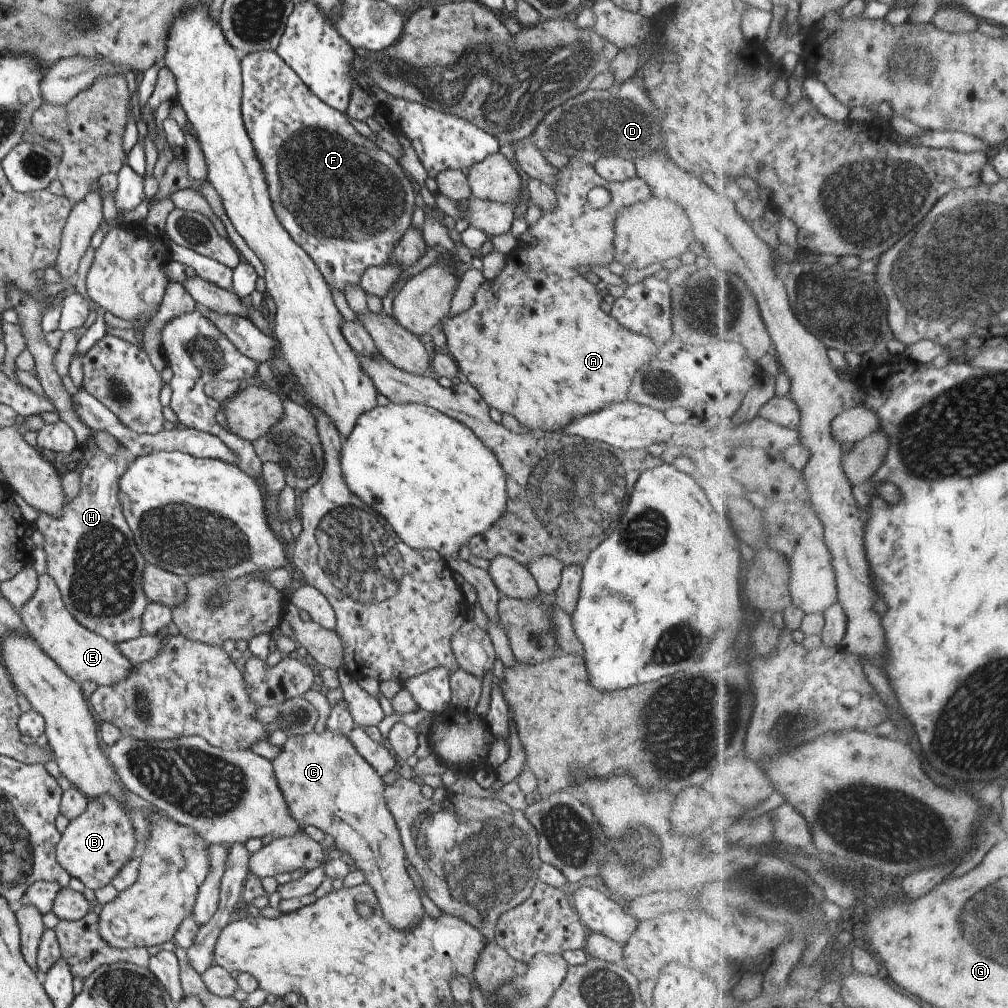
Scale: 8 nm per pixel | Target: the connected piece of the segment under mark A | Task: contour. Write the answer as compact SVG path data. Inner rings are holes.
M567 157L570 161L569 167L563 170L556 170L556 184L551 187L553 190L553 198L555 202L551 205L551 210L542 212L539 220L528 228L529 236L536 240L535 244L524 243L521 246L515 246L505 258L505 266L498 276L490 281L484 280L474 292L474 301L471 306L465 308L457 316L447 318L444 322L443 333L445 336L445 352L449 353L458 371L465 376L465 380L469 383L479 394L480 398L485 401L488 407L495 408L501 414L510 414L519 422L524 430L531 431L551 431L553 433L559 432L568 425L573 419L597 412L611 403L626 400L626 392L628 386L632 383L637 369L648 362L658 352L659 345L653 343L651 340L641 334L633 334L631 331L625 330L609 313L605 313L599 309L598 304L602 298L598 296L594 284L590 284L589 280L583 278L585 272L592 265L607 266L613 260L613 225L615 215L620 208L627 205L647 200L652 196L649 185L639 177L627 179L622 183L610 183L604 178L601 178L587 163L583 163L574 157ZM591 188L605 188L610 194L610 201L602 208L595 209L587 202L587 192Z

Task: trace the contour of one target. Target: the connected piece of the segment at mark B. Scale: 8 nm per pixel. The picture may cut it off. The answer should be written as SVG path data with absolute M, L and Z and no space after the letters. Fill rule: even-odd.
M101 795L88 799L85 810L69 821L60 833L54 855L71 877L79 879L85 889L94 891L108 885L120 868L133 858L135 843L134 828L126 810L117 799Z

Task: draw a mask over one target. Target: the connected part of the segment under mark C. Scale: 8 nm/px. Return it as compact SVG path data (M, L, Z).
M325 729L320 733L304 733L298 734L297 736L284 736L284 740L280 742L280 751L277 756L274 756L270 763L272 764L273 774L275 775L278 787L280 788L281 794L284 796L285 802L288 804L288 809L290 815L301 825L313 825L315 828L322 830L324 834L330 839L333 847L340 850L342 853L345 852L347 856L350 856L351 866L361 870L364 876L364 882L369 884L373 889L375 896L377 897L380 909L382 910L382 915L384 919L390 924L390 927L395 927L400 931L404 931L409 927L412 927L419 919L420 916L424 914L423 907L421 907L421 902L419 901L419 894L415 890L415 886L411 881L411 878L407 875L405 871L406 859L404 858L404 850L402 847L402 842L398 833L398 828L396 827L395 821L389 813L385 799L384 799L384 788L385 784L368 762L365 762L361 755L356 751L356 748L350 743L348 736L346 734L334 733Z

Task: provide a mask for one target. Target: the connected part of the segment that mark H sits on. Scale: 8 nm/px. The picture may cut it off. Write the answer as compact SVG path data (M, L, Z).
M118 444L115 455L92 456L88 462L80 464L79 492L64 504L61 516L38 513L34 524L30 525L43 535L41 546L45 553L46 573L55 581L65 610L81 626L115 644L143 634L140 618L149 602L142 589L142 570L147 562L135 544L118 499L118 480L126 471L128 458L125 448Z

